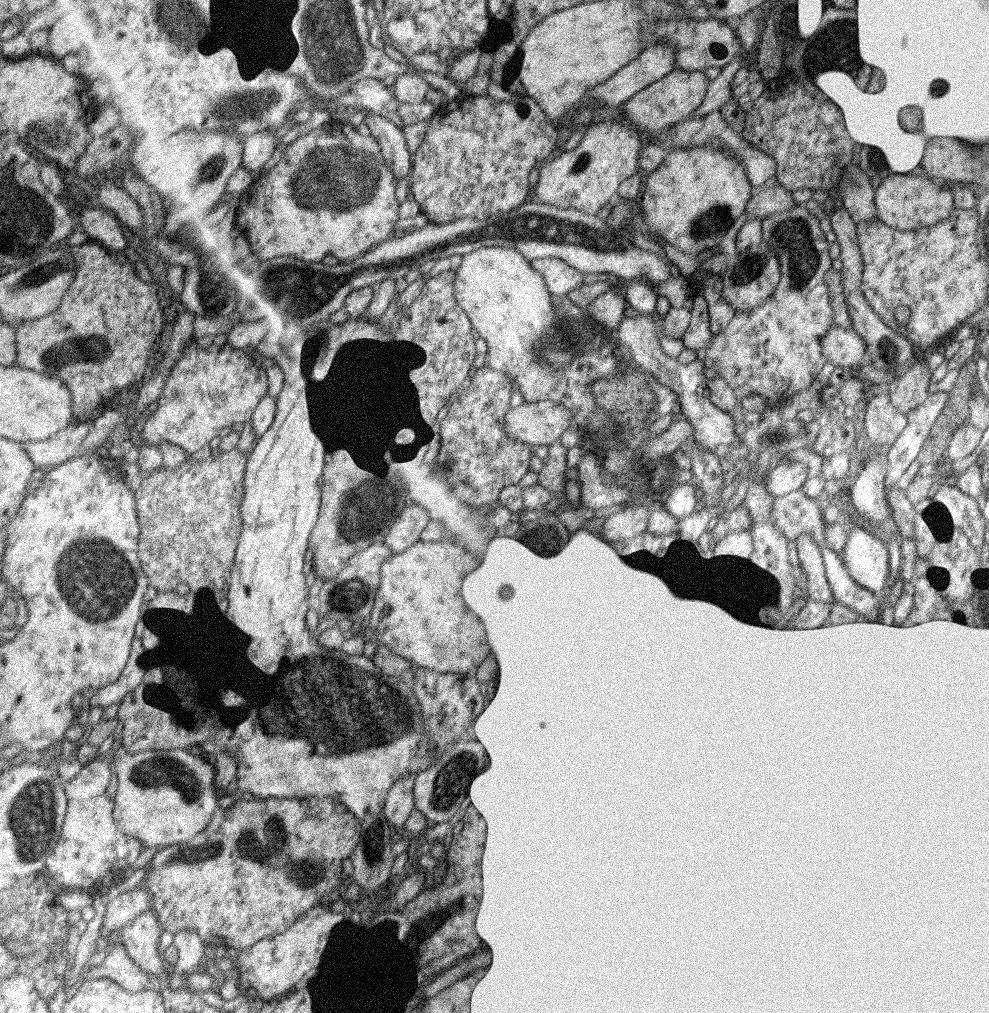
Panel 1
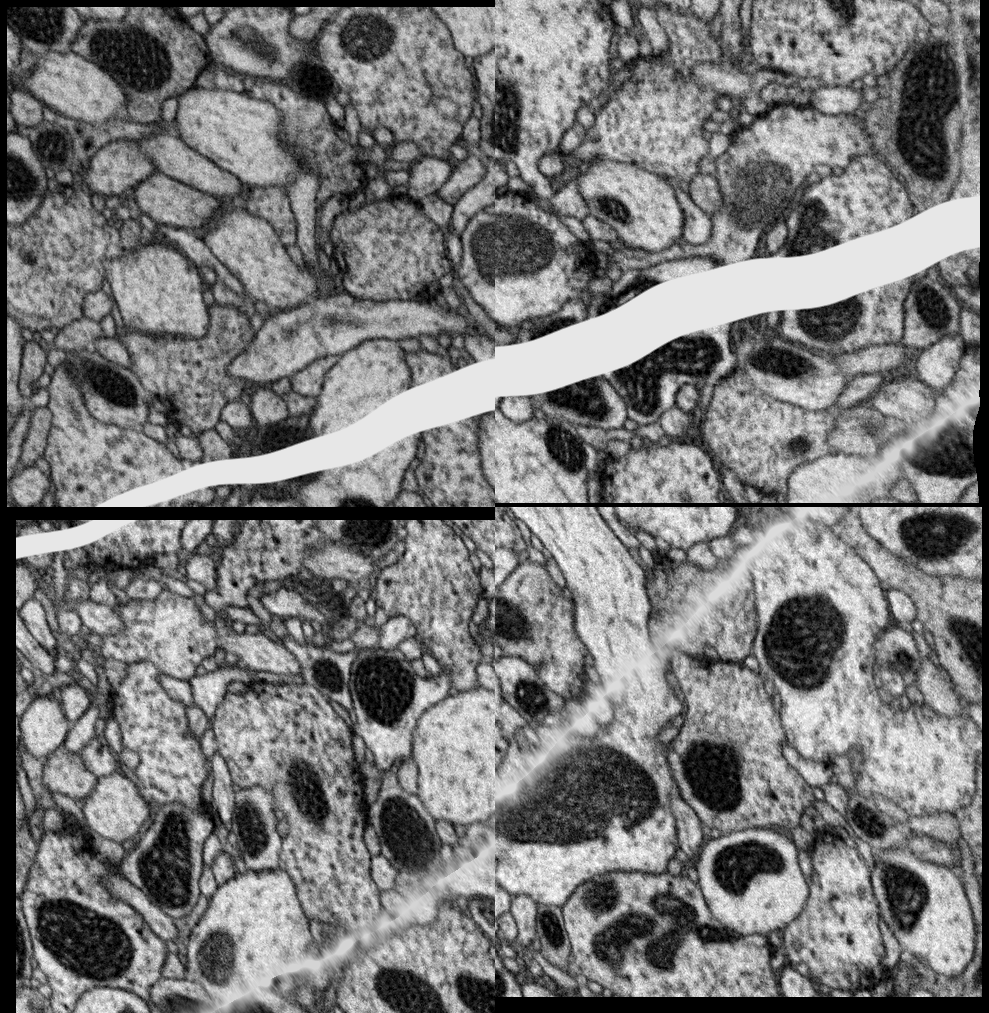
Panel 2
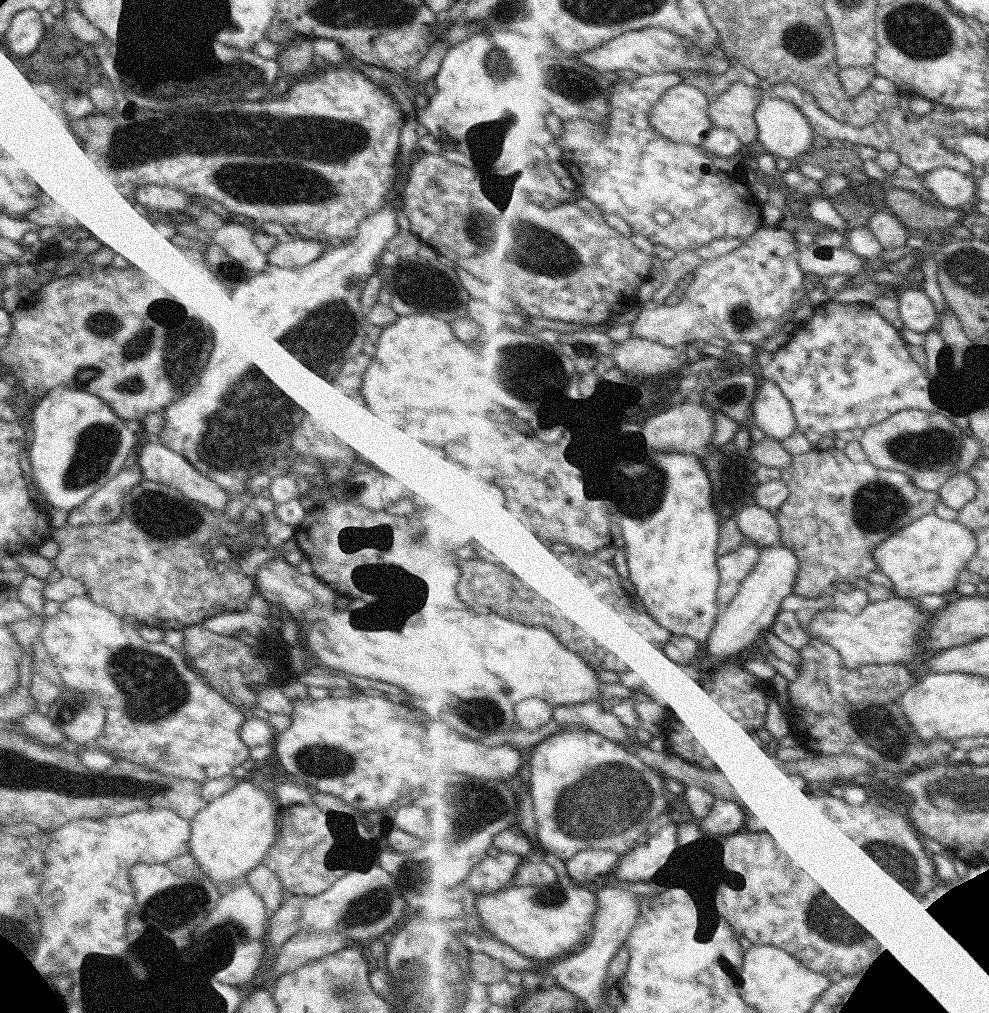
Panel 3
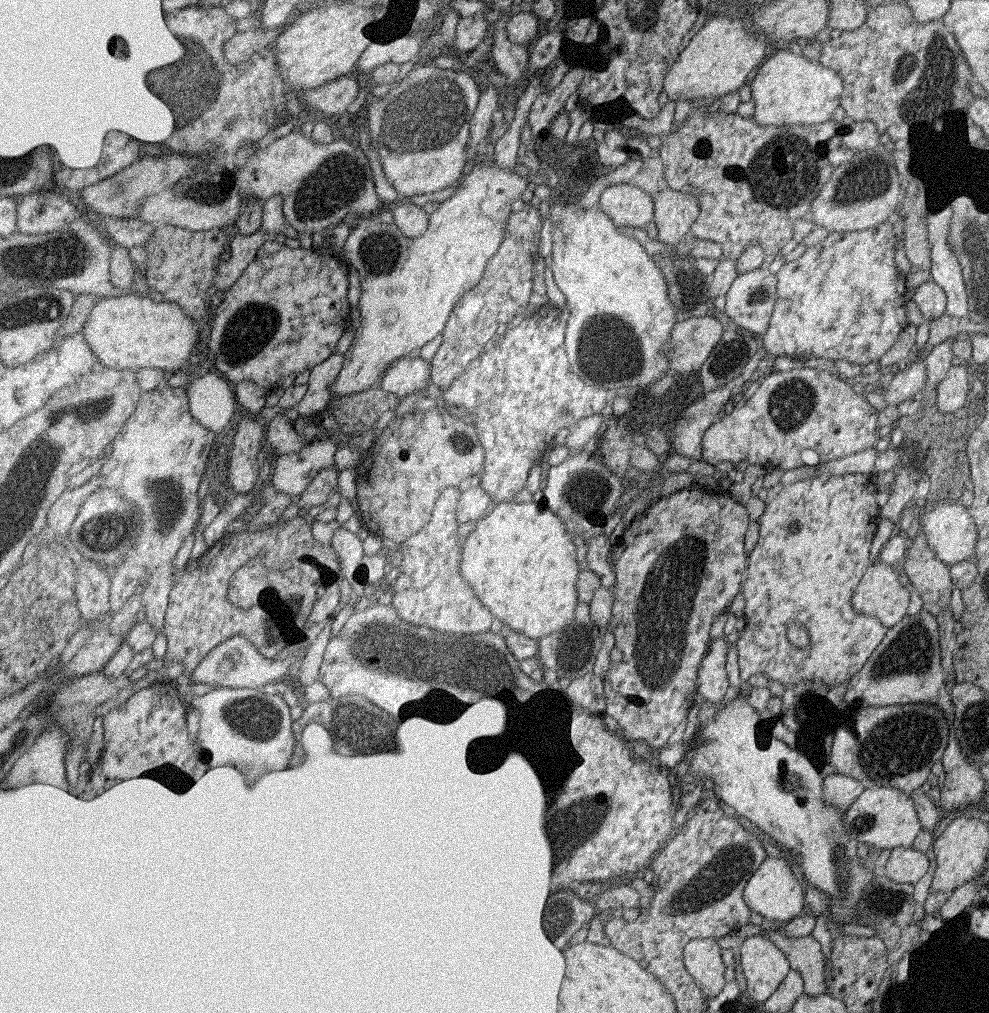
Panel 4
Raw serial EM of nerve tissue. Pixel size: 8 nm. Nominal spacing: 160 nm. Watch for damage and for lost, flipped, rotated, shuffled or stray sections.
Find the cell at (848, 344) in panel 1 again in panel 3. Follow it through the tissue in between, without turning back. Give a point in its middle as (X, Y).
(915, 311)

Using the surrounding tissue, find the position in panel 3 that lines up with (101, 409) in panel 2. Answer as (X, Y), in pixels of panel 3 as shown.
(886, 427)

